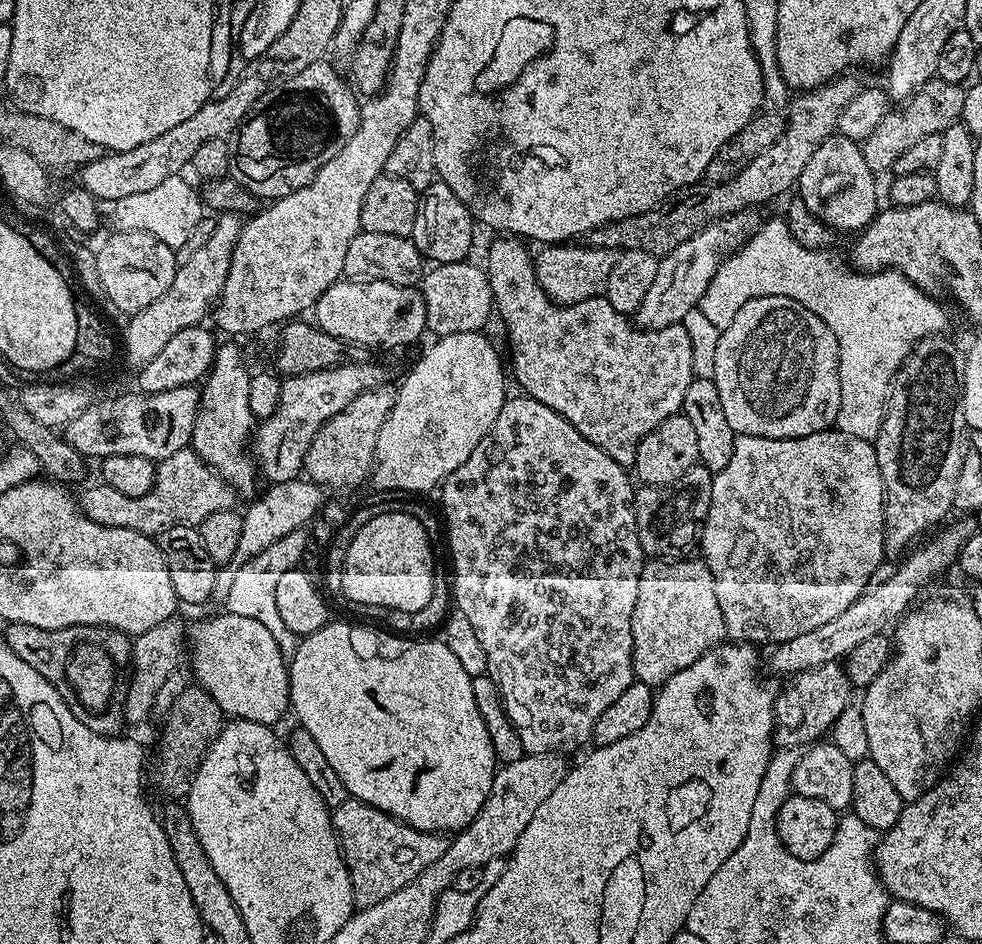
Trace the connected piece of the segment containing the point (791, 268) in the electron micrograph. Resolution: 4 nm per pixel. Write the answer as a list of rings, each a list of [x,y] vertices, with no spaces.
[[[778,218],[778,220],[768,220],[764,224],[764,229],[757,231],[755,235],[751,237],[740,248],[738,255],[735,258],[728,258],[723,261],[720,268],[713,276],[713,280],[709,286],[706,287],[706,292],[702,294],[702,298],[699,303],[698,312],[704,315],[704,320],[710,327],[716,328],[715,330],[723,330],[726,326],[730,326],[730,322],[734,318],[734,314],[738,314],[738,310],[742,310],[742,306],[747,300],[753,300],[754,298],[762,298],[763,296],[785,296],[790,298],[794,302],[798,302],[802,306],[806,306],[806,310],[810,310],[814,314],[818,314],[818,318],[822,318],[822,322],[826,322],[826,326],[830,326],[830,330],[834,334],[834,338],[838,342],[838,350],[840,351],[840,365],[838,366],[838,378],[840,379],[840,385],[842,386],[842,402],[840,403],[840,409],[838,410],[838,418],[835,422],[835,427],[841,432],[846,434],[854,434],[854,438],[862,438],[863,440],[875,441],[878,430],[882,426],[884,421],[884,408],[888,405],[888,394],[892,391],[892,380],[896,377],[896,372],[904,365],[904,361],[908,359],[908,355],[912,353],[912,346],[918,343],[919,340],[925,340],[927,336],[939,336],[947,333],[948,328],[948,316],[944,313],[944,308],[936,300],[931,300],[931,295],[922,294],[921,289],[916,285],[911,284],[908,279],[901,274],[901,272],[893,272],[891,270],[885,270],[883,272],[857,272],[853,270],[847,263],[839,264],[836,260],[831,260],[827,251],[815,252],[812,249],[807,249],[805,246],[799,245],[798,242],[788,232],[787,222],[784,218]]]

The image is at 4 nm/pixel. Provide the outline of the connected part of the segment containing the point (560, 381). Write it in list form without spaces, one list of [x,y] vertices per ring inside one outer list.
[[[507,234],[497,235],[495,239],[496,241],[488,248],[486,271],[488,273],[488,281],[490,282],[490,290],[492,291],[495,315],[504,319],[504,328],[508,331],[508,348],[512,351],[511,375],[512,372],[516,375],[517,382],[524,387],[521,389],[527,395],[533,396],[538,402],[542,402],[542,406],[550,406],[550,410],[562,414],[562,418],[566,418],[570,422],[570,426],[574,426],[574,430],[578,430],[578,434],[582,434],[582,438],[586,438],[586,442],[598,446],[598,450],[602,450],[610,458],[614,458],[614,462],[625,466],[635,465],[636,451],[642,442],[642,438],[646,438],[646,434],[650,434],[650,430],[654,430],[666,418],[677,415],[683,409],[684,399],[686,398],[686,386],[690,386],[690,382],[694,378],[692,367],[696,364],[696,356],[692,353],[691,334],[684,329],[686,327],[683,323],[668,326],[662,330],[640,329],[636,327],[635,323],[625,313],[614,310],[614,306],[610,306],[607,298],[583,300],[573,304],[556,304],[538,286],[534,256],[531,251],[528,253],[524,249],[526,247],[525,241]]]

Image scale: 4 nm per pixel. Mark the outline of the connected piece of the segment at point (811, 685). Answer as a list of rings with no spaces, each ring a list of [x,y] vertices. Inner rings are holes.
[[[839,663],[795,673],[795,680],[796,685],[784,692],[784,700],[788,703],[788,728],[777,727],[774,732],[775,747],[780,750],[804,750],[827,737],[831,733],[832,723],[836,721],[838,714],[842,714],[842,710],[849,708],[851,700],[848,699],[854,695],[848,675]]]

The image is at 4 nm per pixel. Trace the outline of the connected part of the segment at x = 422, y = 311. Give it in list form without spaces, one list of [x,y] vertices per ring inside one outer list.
[[[341,278],[316,299],[315,312],[316,327],[348,346],[361,344],[364,348],[404,348],[420,335],[425,335],[428,327],[423,291],[411,284],[385,280]]]

